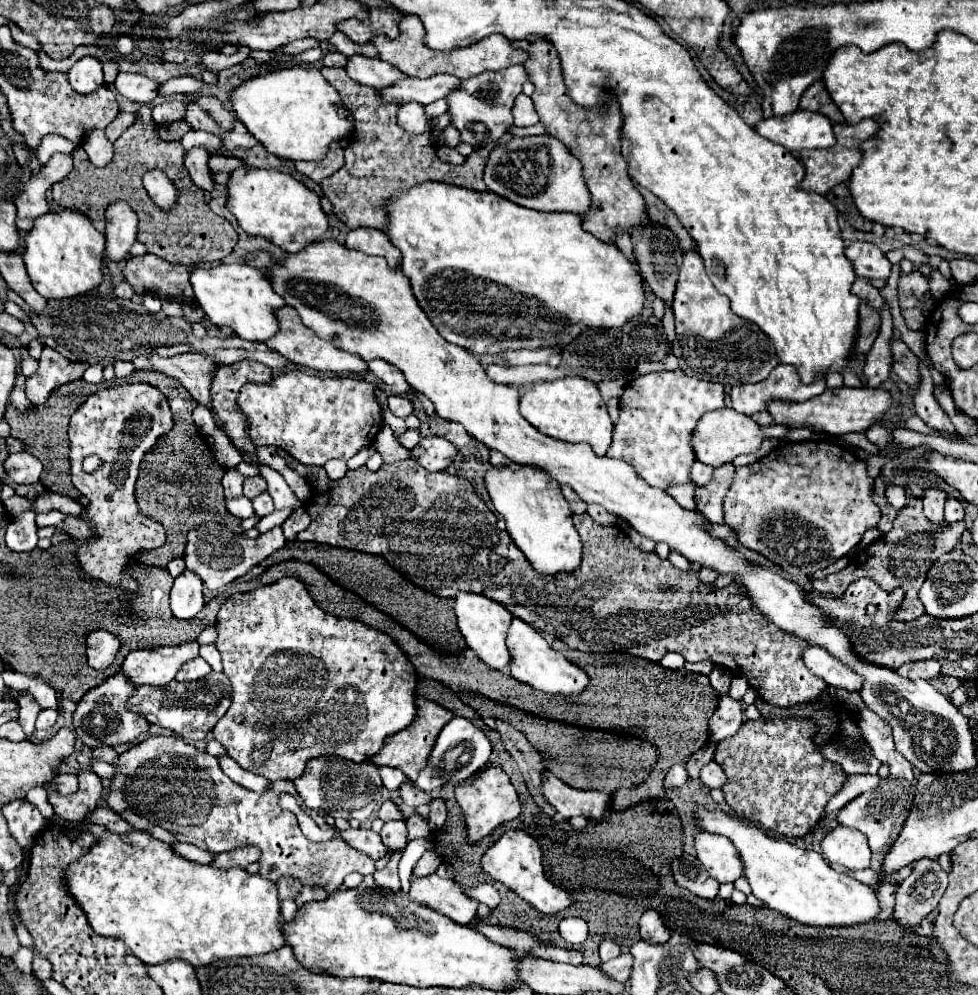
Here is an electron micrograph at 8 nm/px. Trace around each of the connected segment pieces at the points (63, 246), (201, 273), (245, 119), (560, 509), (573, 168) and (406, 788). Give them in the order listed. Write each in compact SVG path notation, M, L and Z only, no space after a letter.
M49 211L35 219L33 229L25 237L25 267L31 277L35 291L45 299L63 299L63 297L77 297L79 293L87 293L97 289L103 281L103 251L105 251L105 237L91 225L91 221L77 211Z
M217 265L209 269L195 269L191 273L191 285L197 303L217 327L231 327L239 337L251 341L267 341L279 333L279 321L275 313L287 303L273 291L271 281L249 265Z
M299 65L289 69L279 69L271 73L257 75L249 81L245 81L241 87L237 87L231 93L233 111L241 119L241 123L247 127L247 131L273 155L291 159L291 161L317 161L323 159L329 151L331 143L343 141L347 135L353 133L353 117L349 109L343 109L339 93L333 89L333 85L327 83L327 79L319 73L315 65Z
M521 467L515 473L511 469L489 469L485 473L485 487L493 499L495 511L507 521L507 533L523 551L535 573L555 579L579 567L583 545L573 527L571 509L559 485L549 475L533 467Z
M551 135L513 137L511 143L497 145L489 155L483 179L489 191L535 211L567 211L575 215L587 215L591 209L591 193L587 193L587 183L583 181L583 167L579 165L579 159L573 153L567 153L567 147Z
M405 781L399 791L401 791L399 795L405 801L405 805L419 807L419 805L429 805L431 803L431 795L425 793L425 791L419 791L411 781Z

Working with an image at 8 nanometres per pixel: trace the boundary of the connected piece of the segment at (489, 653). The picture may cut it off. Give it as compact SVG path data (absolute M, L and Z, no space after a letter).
M457 593L455 597L455 615L457 615L457 627L461 635L465 637L467 645L477 653L477 657L491 669L503 669L511 663L511 653L507 649L507 629L513 621L511 613L503 609L503 605L475 593Z

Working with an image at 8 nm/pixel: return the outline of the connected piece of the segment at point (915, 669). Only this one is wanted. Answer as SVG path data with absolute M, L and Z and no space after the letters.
M927 659L927 661L913 661L913 663L905 663L897 669L899 673L903 673L903 677L907 679L935 679L939 675L943 675L941 665L937 659Z

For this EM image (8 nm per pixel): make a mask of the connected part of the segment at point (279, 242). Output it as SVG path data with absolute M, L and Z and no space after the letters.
M235 169L229 183L227 209L235 215L247 235L259 235L287 253L297 253L325 237L329 225L321 209L321 197L275 169Z

